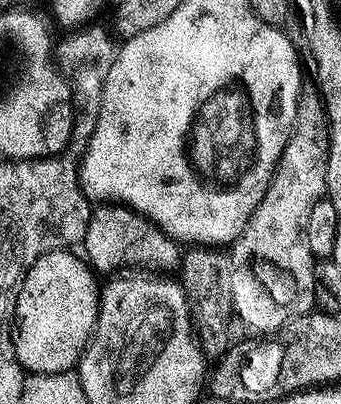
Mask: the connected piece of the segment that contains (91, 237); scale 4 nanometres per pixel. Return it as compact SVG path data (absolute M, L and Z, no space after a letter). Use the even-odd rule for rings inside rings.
M113 201L103 202L91 210L88 229L84 233L80 247L81 250L86 250L84 252L86 262L98 273L117 272L119 270L117 267L121 263L149 265L159 272L170 273L173 272L170 271L173 267L175 270L181 264L183 253L183 248L177 239L161 231L153 221L145 219L141 212L133 211L124 203Z

